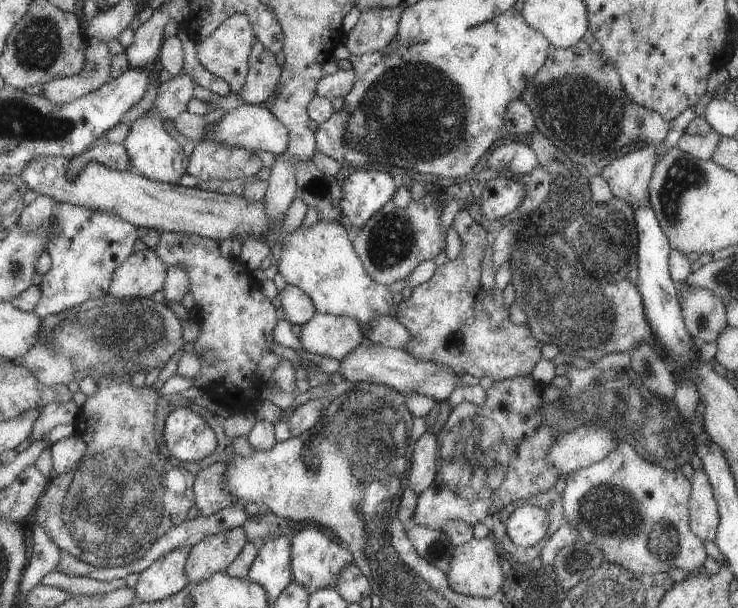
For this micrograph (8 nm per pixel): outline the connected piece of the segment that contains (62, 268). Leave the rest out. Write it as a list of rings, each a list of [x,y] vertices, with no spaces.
[[[58,202],[56,214],[51,219],[54,228],[46,248],[51,256],[51,266],[42,275],[39,284],[41,297],[33,310],[41,319],[79,307],[87,300],[104,298],[110,292],[112,276],[120,264],[130,258],[134,240],[138,238],[136,226],[120,216],[113,217],[110,212],[84,208],[78,204]]]

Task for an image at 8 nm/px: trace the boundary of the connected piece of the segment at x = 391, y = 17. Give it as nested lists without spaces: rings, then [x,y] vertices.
[[[400,6],[362,10],[344,45],[356,56],[385,50],[399,31],[403,12],[404,8]]]

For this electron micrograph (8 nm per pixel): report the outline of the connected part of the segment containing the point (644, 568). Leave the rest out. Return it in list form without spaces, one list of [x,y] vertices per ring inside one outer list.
[[[620,440],[619,445],[608,452],[606,458],[578,472],[570,472],[564,481],[564,522],[570,522],[578,528],[578,539],[598,546],[604,552],[604,561],[631,569],[632,572],[651,575],[668,572],[671,568],[682,568],[689,573],[704,568],[703,540],[690,527],[692,483],[681,470],[668,470],[660,464],[652,464],[640,456],[632,444]]]

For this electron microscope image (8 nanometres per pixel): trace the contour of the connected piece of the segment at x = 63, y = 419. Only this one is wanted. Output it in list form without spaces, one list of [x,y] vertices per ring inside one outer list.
[[[73,400],[50,403],[41,409],[42,412],[40,412],[38,420],[34,422],[30,436],[26,438],[30,442],[42,439],[45,434],[50,432],[52,428],[58,426],[58,424],[74,424],[75,418],[80,412],[80,408],[76,406]]]

